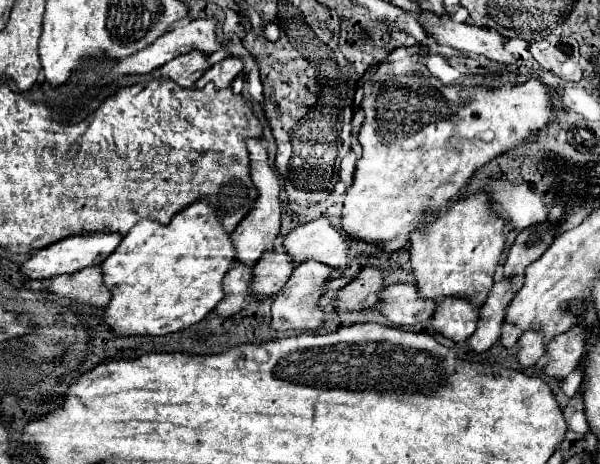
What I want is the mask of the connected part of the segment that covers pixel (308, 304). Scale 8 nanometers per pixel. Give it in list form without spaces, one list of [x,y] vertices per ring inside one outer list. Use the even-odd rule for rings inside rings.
[[[305,261],[299,263],[289,281],[285,283],[285,287],[273,297],[273,307],[271,307],[271,327],[277,331],[319,331],[325,325],[325,313],[319,307],[319,299],[325,293],[325,283],[329,279],[329,275],[335,269],[331,269],[325,263],[317,263],[317,261]]]

